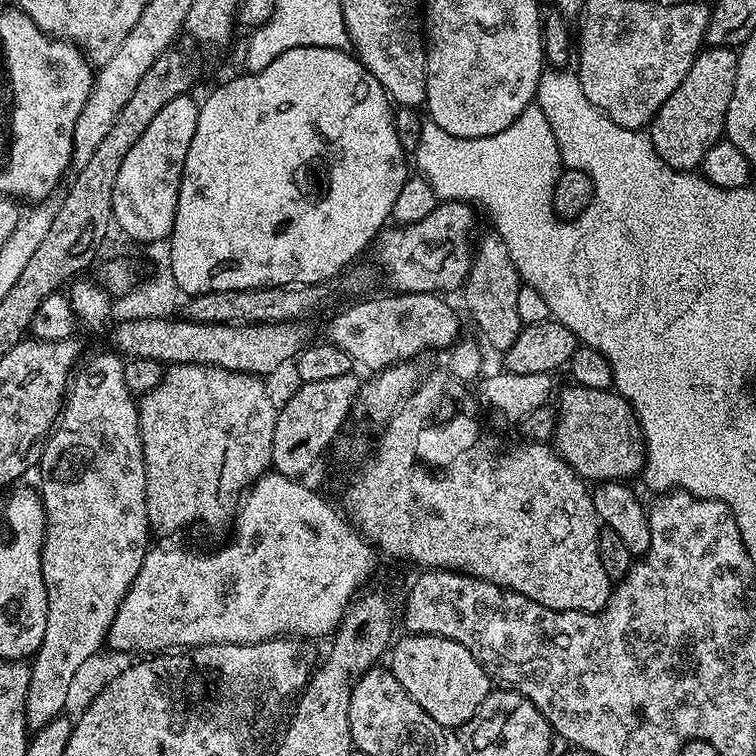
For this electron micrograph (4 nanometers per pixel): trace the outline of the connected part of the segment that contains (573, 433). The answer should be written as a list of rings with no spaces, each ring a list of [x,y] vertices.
[[[571,387],[559,389],[560,409],[554,412],[554,447],[560,457],[585,482],[624,482],[627,476],[639,477],[646,453],[636,409],[615,390]]]

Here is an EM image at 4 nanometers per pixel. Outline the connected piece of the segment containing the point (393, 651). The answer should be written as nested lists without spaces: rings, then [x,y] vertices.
[[[404,634],[404,637],[398,640],[390,648],[390,657],[392,656],[390,670],[394,678],[402,682],[402,690],[406,690],[406,694],[410,694],[410,698],[414,698],[414,702],[418,702],[418,706],[422,706],[422,710],[426,710],[426,714],[430,714],[430,718],[434,718],[434,722],[438,722],[441,728],[459,729],[478,711],[489,692],[493,691],[494,684],[488,671],[477,662],[474,654],[470,654],[470,650],[466,650],[466,646],[445,636]]]

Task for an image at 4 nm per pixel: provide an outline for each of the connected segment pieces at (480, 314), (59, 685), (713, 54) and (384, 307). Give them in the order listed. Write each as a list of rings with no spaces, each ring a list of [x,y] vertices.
[[[495,234],[484,236],[481,240],[479,237],[474,244],[472,265],[462,285],[462,293],[477,330],[484,335],[483,343],[497,348],[500,354],[514,346],[514,338],[518,338],[522,327],[518,318],[518,290],[521,283],[514,258],[510,258],[510,250],[506,250],[506,242]]]
[[[107,351],[90,357],[88,364],[81,363],[79,365],[78,371],[71,377],[68,385],[64,397],[64,406],[60,409],[60,418],[40,448],[38,461],[40,484],[38,483],[38,491],[41,500],[44,501],[44,541],[40,547],[40,561],[42,562],[42,582],[46,586],[46,634],[42,638],[40,649],[30,660],[32,673],[30,674],[30,686],[26,694],[26,722],[29,729],[32,730],[46,726],[46,722],[58,718],[65,711],[64,707],[68,704],[68,695],[72,692],[72,679],[75,678],[76,671],[100,647],[102,649],[105,647],[108,631],[114,622],[114,614],[118,614],[118,606],[122,606],[122,602],[126,598],[138,570],[142,570],[144,555],[150,547],[150,541],[148,541],[150,525],[148,511],[146,510],[146,466],[144,465],[142,438],[140,437],[140,409],[137,397],[133,396],[126,386],[124,360],[115,351]]]
[[[705,47],[696,56],[686,78],[660,104],[656,117],[650,125],[650,135],[654,150],[674,170],[690,172],[699,169],[704,163],[710,146],[714,146],[724,136],[726,110],[734,94],[736,77],[735,48]]]
[[[401,292],[388,294],[392,296],[376,296],[373,300],[360,300],[349,308],[338,313],[328,324],[327,343],[338,346],[350,354],[357,365],[370,370],[381,370],[392,364],[402,364],[415,361],[415,356],[423,352],[432,352],[435,348],[448,350],[461,339],[460,316],[447,304],[443,295],[435,292]]]

